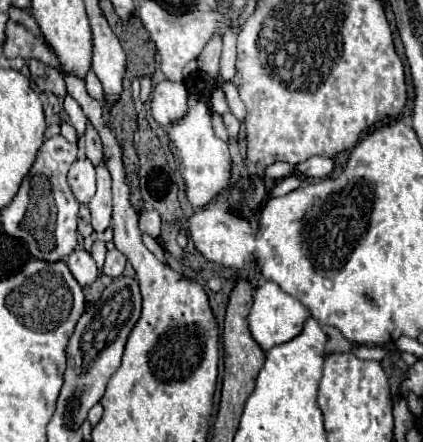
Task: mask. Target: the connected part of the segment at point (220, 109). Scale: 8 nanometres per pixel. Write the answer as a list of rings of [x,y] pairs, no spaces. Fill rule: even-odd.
[[[216,89],[216,91],[214,91],[214,97],[212,97],[212,101],[210,101],[210,103],[212,103],[212,111],[214,111],[214,113],[218,113],[218,115],[224,115],[224,113],[228,113],[228,111],[230,111],[222,89]]]

